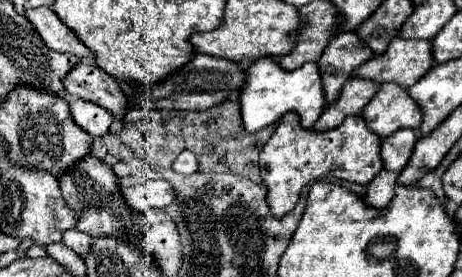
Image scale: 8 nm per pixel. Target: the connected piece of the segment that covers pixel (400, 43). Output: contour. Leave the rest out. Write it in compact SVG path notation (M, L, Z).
M394 37L386 53L374 55L370 61L362 63L354 71L354 77L370 79L376 83L392 81L402 87L410 87L420 77L424 77L432 65L432 41Z

